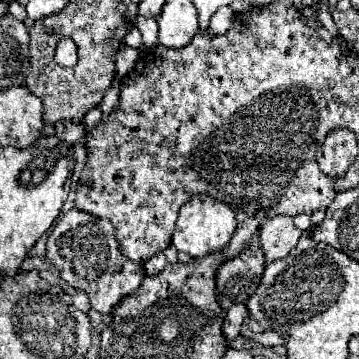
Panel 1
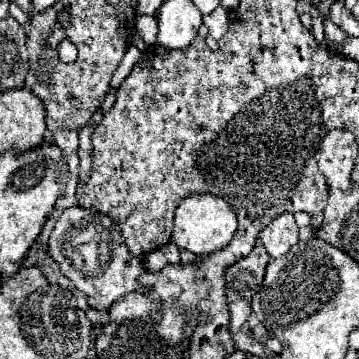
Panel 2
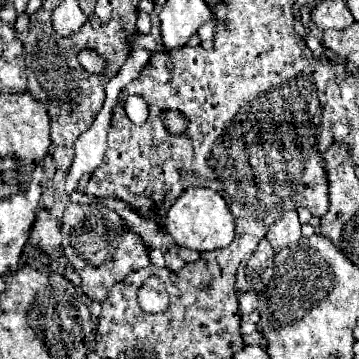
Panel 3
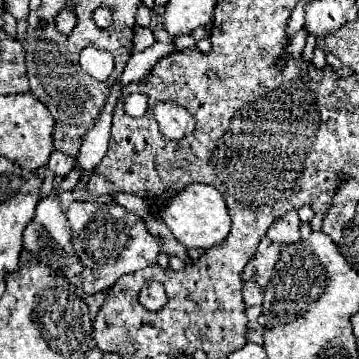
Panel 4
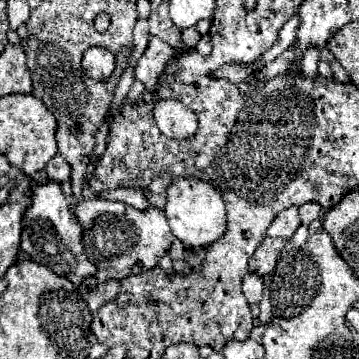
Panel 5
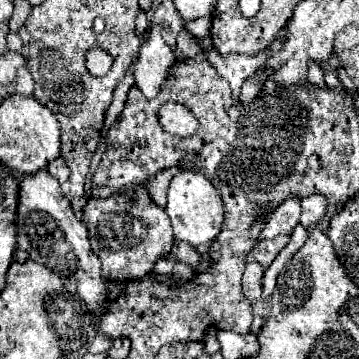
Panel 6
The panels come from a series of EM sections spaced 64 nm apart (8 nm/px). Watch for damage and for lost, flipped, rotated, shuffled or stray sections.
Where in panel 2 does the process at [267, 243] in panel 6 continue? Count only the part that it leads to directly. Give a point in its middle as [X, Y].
[244, 279]

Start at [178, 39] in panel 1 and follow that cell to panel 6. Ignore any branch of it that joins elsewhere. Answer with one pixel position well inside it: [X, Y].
[194, 0]

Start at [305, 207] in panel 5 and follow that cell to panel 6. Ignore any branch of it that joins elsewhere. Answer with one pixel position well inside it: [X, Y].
[314, 209]

